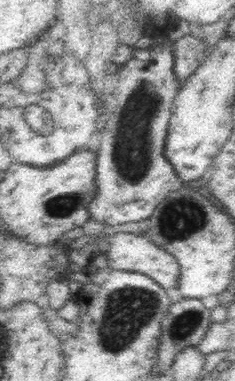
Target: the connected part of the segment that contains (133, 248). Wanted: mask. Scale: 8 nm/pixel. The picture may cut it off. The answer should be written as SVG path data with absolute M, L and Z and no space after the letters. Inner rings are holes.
M138 233L113 234L109 247L108 266L119 271L139 272L151 277L171 293L179 282L179 264L174 255L153 245Z

